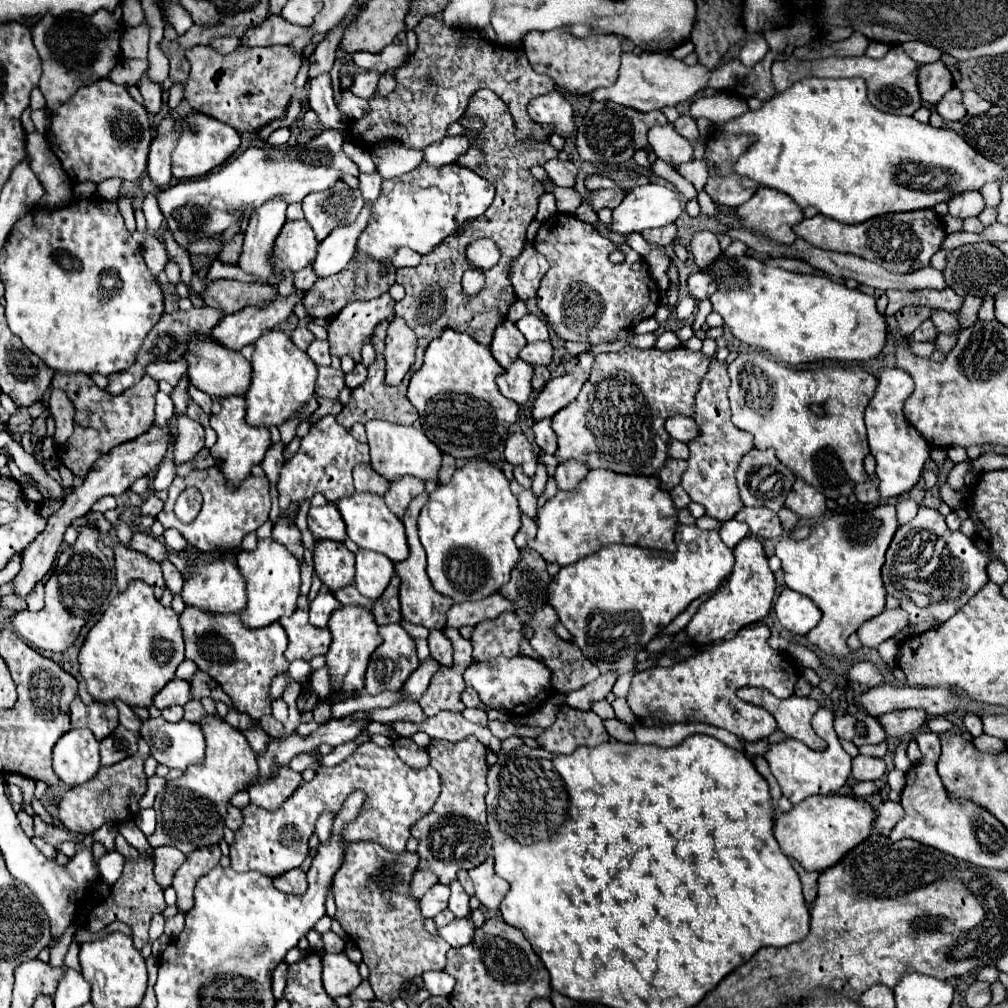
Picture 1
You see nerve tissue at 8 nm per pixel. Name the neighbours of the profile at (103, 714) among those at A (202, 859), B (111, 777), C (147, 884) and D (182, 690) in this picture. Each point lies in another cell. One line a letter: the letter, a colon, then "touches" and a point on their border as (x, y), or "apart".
A: apart
B: apart
C: apart
D: apart

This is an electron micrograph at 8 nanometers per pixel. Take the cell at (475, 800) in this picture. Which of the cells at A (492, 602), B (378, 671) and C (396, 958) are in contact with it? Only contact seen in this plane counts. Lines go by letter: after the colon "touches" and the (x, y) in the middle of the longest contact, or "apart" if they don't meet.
A: apart
B: apart
C: touches (418, 859)

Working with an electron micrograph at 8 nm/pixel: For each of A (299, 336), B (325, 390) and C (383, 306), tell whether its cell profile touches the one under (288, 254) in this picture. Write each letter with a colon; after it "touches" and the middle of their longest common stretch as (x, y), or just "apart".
A: apart
B: apart
C: apart

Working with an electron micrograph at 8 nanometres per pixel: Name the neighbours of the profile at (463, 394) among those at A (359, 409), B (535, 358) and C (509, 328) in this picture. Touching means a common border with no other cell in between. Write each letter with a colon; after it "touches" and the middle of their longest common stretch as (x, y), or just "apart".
A: touches (409, 399)
B: apart
C: touches (495, 359)

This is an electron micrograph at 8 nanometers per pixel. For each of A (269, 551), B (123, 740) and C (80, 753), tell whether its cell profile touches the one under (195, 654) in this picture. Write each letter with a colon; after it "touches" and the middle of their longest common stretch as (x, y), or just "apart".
A: touches (255, 627)
B: apart
C: apart

